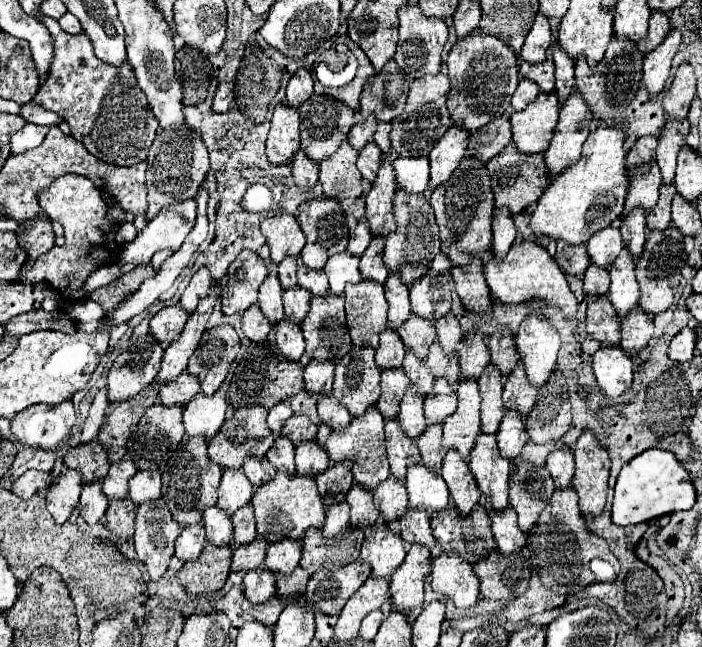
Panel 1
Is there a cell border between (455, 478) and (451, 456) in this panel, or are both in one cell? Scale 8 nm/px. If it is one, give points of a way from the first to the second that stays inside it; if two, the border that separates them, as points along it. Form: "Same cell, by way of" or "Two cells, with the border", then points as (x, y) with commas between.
Same cell, by way of (452, 467)

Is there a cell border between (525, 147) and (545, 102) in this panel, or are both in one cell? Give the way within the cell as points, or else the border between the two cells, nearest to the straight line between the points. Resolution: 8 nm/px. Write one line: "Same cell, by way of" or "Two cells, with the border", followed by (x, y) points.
Same cell, by way of (537, 125)

